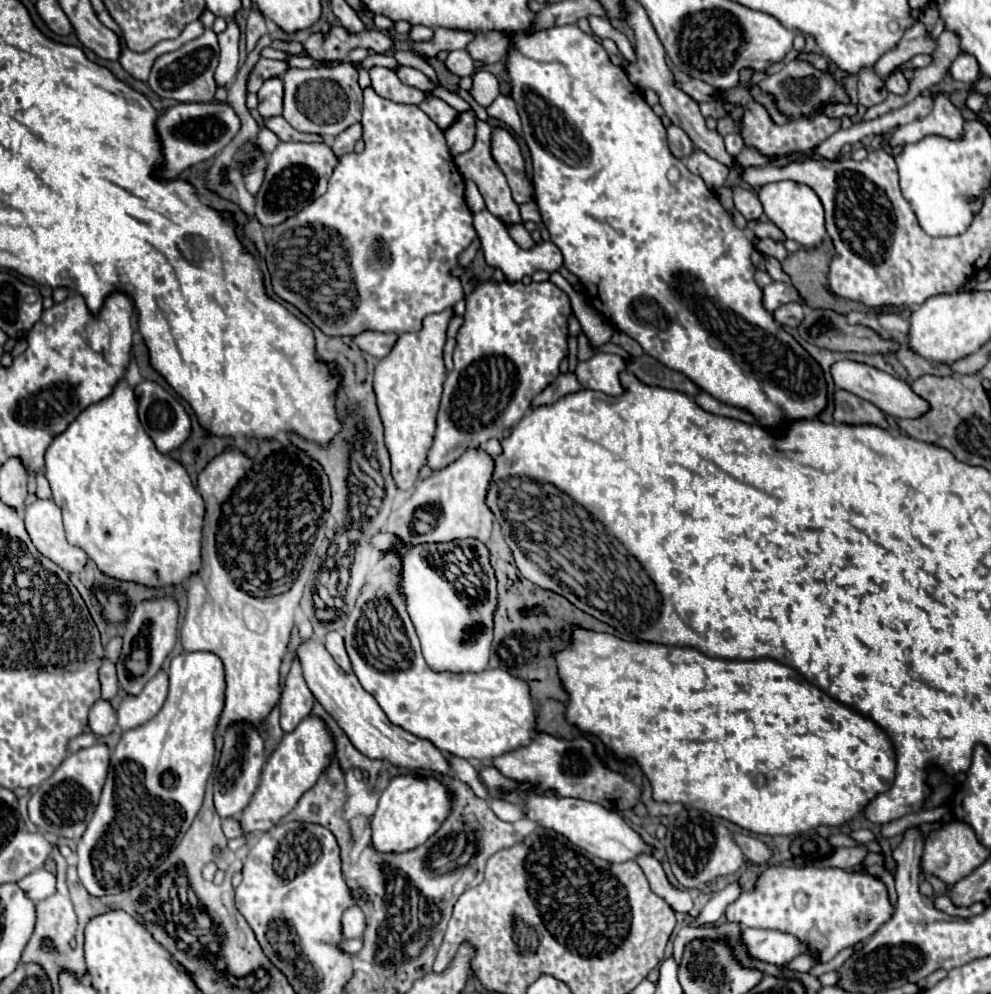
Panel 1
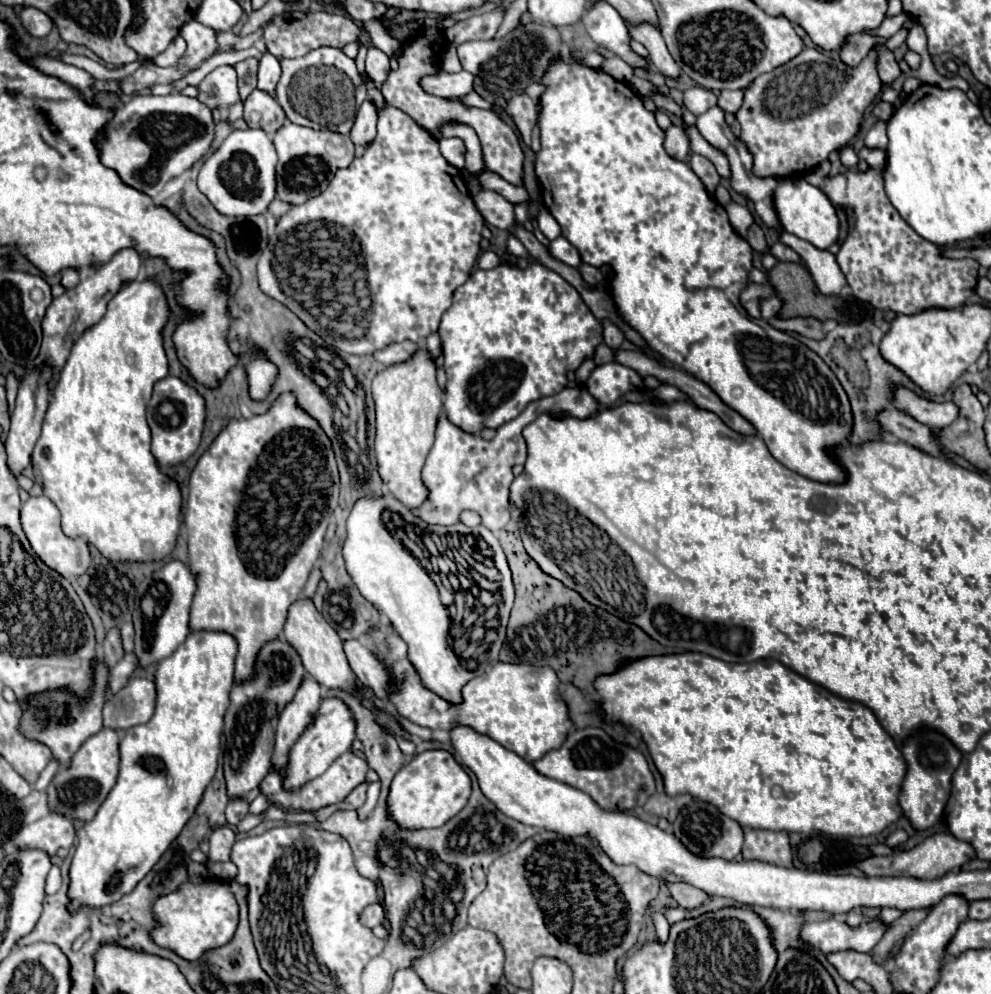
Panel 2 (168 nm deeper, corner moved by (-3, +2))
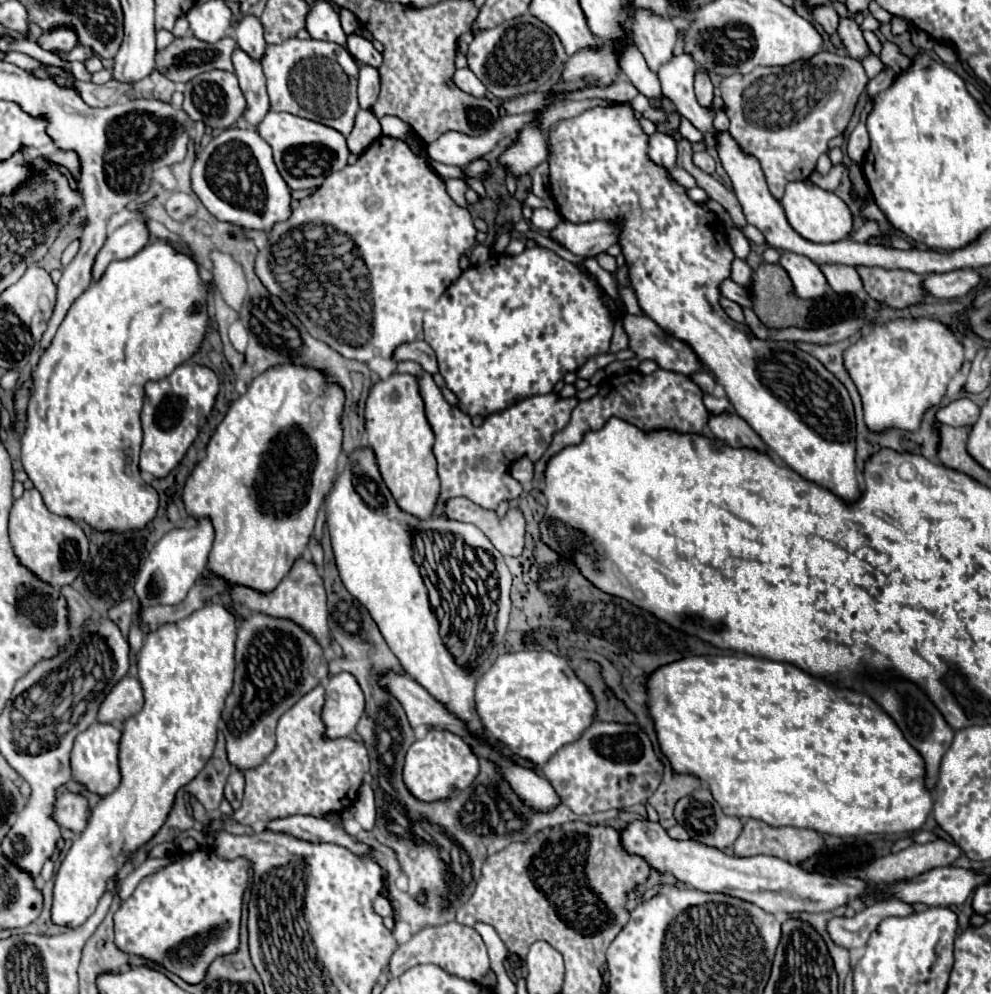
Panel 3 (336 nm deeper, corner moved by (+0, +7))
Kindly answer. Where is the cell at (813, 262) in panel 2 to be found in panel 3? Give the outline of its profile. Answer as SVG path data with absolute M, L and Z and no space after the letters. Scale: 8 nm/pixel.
M827 263L827 265L819 265L819 269L835 293L859 293L863 289L857 271L849 265Z

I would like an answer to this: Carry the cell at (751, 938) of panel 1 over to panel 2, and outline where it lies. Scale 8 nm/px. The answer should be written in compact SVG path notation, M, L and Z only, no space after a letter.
M830 916L820 922L804 924L800 938L810 946L822 950L824 954L842 950L870 952L880 942L886 930L888 926L880 918L872 918L856 928L850 928L846 922Z

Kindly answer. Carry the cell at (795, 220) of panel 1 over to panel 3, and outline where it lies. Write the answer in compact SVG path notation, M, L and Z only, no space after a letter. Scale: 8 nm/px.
M811 179L787 183L785 193L781 197L781 205L785 209L789 225L807 241L813 241L813 243L833 243L833 241L845 239L851 233L853 217L851 217L847 205L833 191L821 189Z

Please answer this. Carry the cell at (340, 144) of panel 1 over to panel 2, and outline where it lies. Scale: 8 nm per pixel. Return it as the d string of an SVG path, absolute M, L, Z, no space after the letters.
M364 100L364 104L360 106L360 110L356 114L354 128L350 132L352 142L368 146L376 136L376 122L378 122L378 110L376 110L374 102L372 100Z

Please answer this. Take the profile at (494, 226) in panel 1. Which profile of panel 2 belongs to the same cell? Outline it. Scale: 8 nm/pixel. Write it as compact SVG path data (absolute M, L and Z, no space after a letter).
M558 236L556 240L552 240L548 248L550 248L550 254L552 254L556 260L562 260L562 262L568 264L568 266L578 268L578 266L582 264L578 250L576 250L564 236Z

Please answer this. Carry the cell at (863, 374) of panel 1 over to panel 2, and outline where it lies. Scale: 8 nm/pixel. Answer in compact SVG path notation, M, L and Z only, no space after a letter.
M896 388L896 408L910 414L918 422L930 426L930 428L946 428L952 424L960 412L956 408L956 402L932 402L926 398L916 396L914 392L906 388Z

